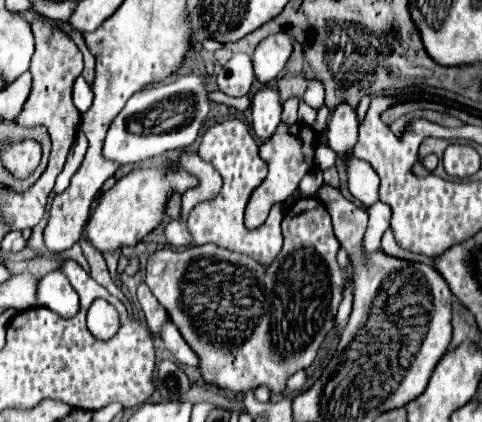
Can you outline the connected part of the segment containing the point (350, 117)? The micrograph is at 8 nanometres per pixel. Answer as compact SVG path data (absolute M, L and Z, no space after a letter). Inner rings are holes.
M342 102L336 106L330 128L328 128L328 146L338 152L338 158L344 158L352 152L358 138L358 116L356 110Z

